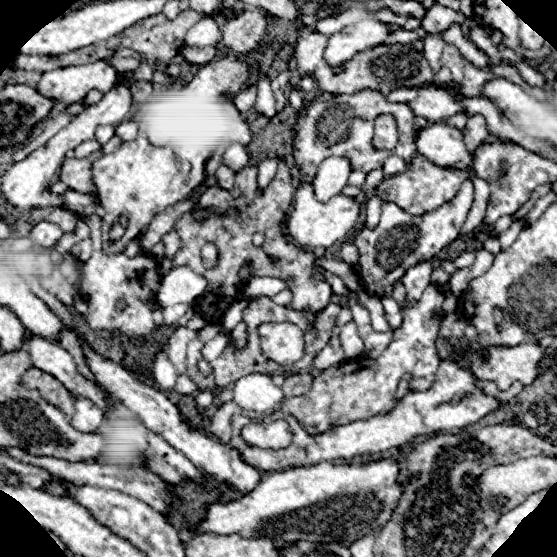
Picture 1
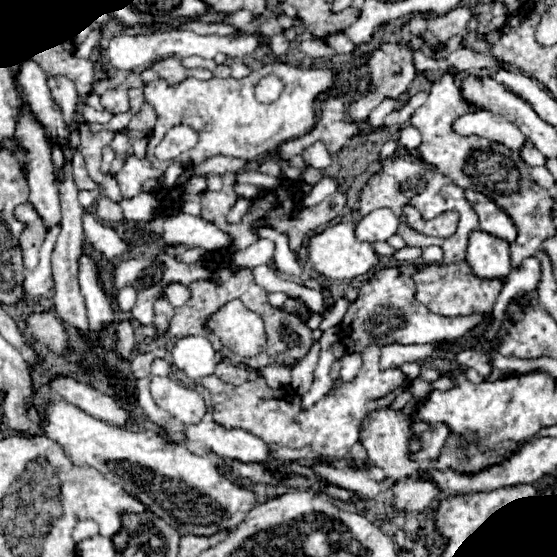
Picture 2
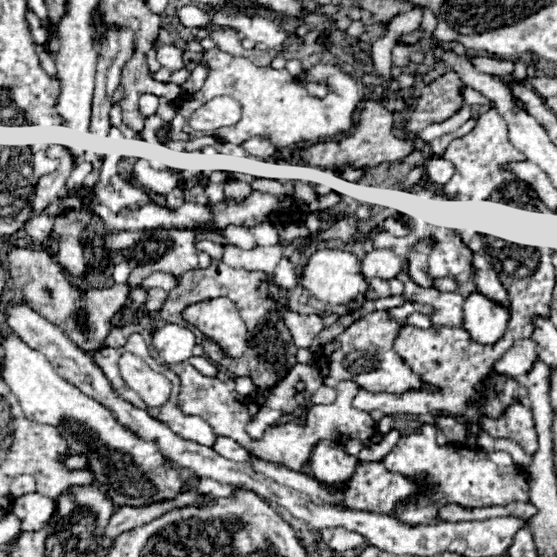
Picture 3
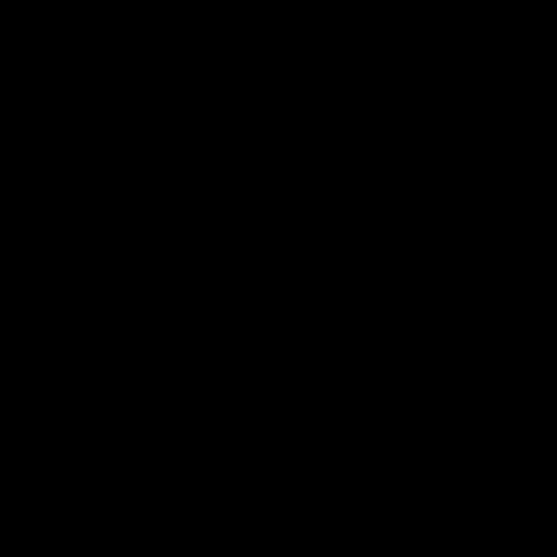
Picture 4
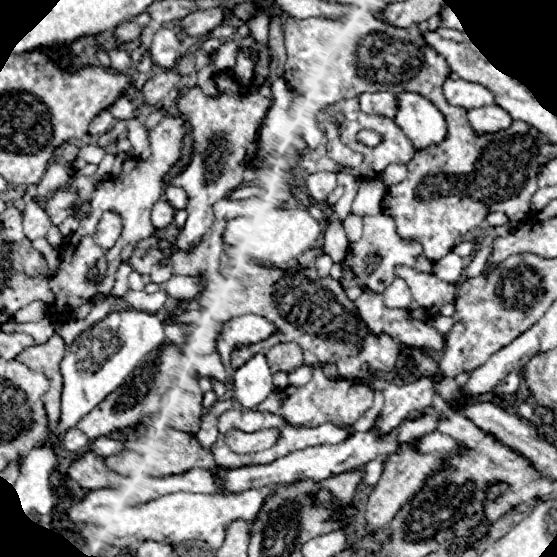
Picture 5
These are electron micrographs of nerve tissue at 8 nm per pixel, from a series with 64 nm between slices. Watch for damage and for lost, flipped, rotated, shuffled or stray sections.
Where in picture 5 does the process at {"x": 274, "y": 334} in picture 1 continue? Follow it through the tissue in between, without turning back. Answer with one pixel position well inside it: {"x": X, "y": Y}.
{"x": 249, "y": 329}

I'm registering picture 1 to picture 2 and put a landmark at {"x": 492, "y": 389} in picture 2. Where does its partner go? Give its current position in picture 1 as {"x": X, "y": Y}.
{"x": 517, "y": 244}

